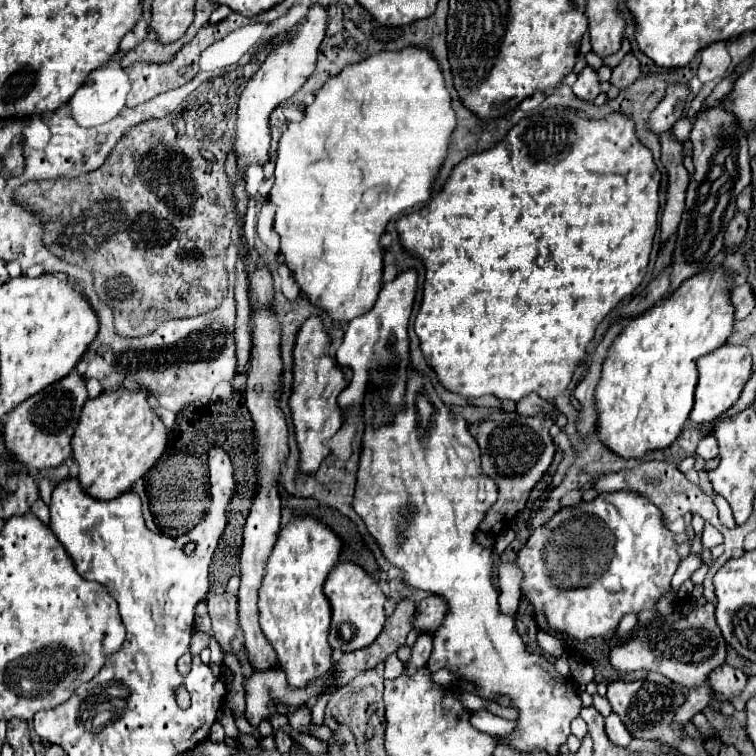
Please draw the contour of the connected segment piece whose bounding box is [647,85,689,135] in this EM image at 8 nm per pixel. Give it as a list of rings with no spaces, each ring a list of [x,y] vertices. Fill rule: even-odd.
[[[669,85],[665,99],[653,109],[647,119],[647,127],[655,135],[663,135],[673,129],[673,125],[683,117],[683,105],[687,99],[687,85]]]

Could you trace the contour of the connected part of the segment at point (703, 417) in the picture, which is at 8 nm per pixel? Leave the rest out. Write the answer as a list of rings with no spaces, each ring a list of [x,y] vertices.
[[[723,345],[713,353],[703,355],[697,361],[697,371],[699,371],[699,381],[695,387],[695,407],[691,411],[689,421],[699,425],[699,423],[709,423],[717,419],[721,413],[725,413],[737,403],[745,383],[751,377],[751,353],[747,347]]]

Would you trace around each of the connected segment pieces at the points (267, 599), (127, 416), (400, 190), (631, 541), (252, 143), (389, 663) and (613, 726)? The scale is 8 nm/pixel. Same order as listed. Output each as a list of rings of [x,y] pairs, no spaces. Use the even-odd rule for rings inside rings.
[[[299,517],[281,529],[267,561],[267,573],[259,591],[259,623],[291,687],[305,687],[331,667],[331,645],[327,641],[331,607],[323,595],[323,583],[339,553],[341,539],[329,527],[313,517]]]
[[[117,389],[117,391],[105,391],[97,399],[89,399],[81,411],[79,423],[73,433],[73,459],[79,465],[77,481],[85,489],[87,495],[99,501],[111,501],[119,497],[121,493],[129,491],[131,485],[143,477],[155,461],[163,455],[167,447],[167,429],[161,423],[161,419],[155,415],[153,407],[149,405],[149,395],[145,391],[129,391],[129,389]]]
[[[407,47],[407,49],[395,51],[395,53],[381,51],[377,55],[367,57],[365,61],[361,61],[357,65],[349,65],[339,75],[331,77],[315,95],[313,105],[307,107],[305,119],[301,123],[289,123],[287,131],[281,135],[279,147],[277,147],[277,159],[275,159],[275,183],[269,193],[269,201],[275,205],[273,229],[281,239],[279,251],[285,257],[283,263],[289,267],[297,287],[301,289],[301,295],[305,295],[305,299],[309,299],[309,303],[313,303],[315,307],[327,311],[335,323],[353,321],[355,317],[367,313],[373,307],[373,303],[377,301],[377,295],[381,289],[381,277],[383,277],[383,257],[381,257],[379,239],[385,233],[389,219],[393,219],[395,215],[401,215],[403,211],[407,211],[419,203],[425,203],[431,197],[431,185],[433,185],[435,175],[439,173],[441,163],[445,161],[445,151],[449,145],[449,137],[453,135],[453,129],[455,129],[455,113],[451,109],[451,99],[445,89],[443,73],[441,73],[437,61],[431,57],[431,53],[427,49]],[[367,189],[379,189],[379,197],[373,205],[367,205],[365,201],[362,201],[362,195]]]
[[[633,491],[599,495],[589,503],[581,501],[575,507],[559,509],[553,519],[533,531],[517,557],[517,565],[525,575],[521,585],[523,597],[535,605],[537,613],[545,613],[551,627],[575,639],[611,635],[623,615],[655,611],[655,601],[669,591],[679,561],[673,533],[665,529],[661,511]]]
[[[315,3],[309,9],[309,15],[305,15],[305,19],[301,19],[301,23],[293,27],[291,35],[283,43],[273,47],[269,57],[263,61],[263,65],[257,69],[257,73],[249,79],[247,87],[243,89],[239,107],[237,107],[237,125],[235,125],[235,151],[237,151],[237,159],[243,175],[249,163],[263,165],[267,161],[269,141],[271,141],[269,115],[277,105],[291,99],[313,73],[317,63],[317,51],[327,29],[327,17],[329,17],[327,9]]]
[[[393,653],[389,655],[384,661],[384,678],[385,679],[395,679],[403,673],[403,663],[399,661],[399,657]]]
[[[611,713],[607,719],[605,719],[605,733],[607,733],[607,737],[609,737],[609,741],[613,743],[613,745],[617,745],[617,747],[627,747],[629,743],[631,743],[631,735],[629,735],[629,731],[627,731],[627,727],[621,723],[621,719],[615,715],[615,713]]]

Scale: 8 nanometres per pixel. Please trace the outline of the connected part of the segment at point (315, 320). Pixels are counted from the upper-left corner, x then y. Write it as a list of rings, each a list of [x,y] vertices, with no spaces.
[[[309,317],[297,333],[293,349],[293,393],[289,397],[291,419],[295,427],[295,441],[299,447],[299,473],[315,475],[321,461],[329,455],[327,441],[341,429],[343,411],[337,405],[337,395],[345,389],[343,373],[329,355],[331,341],[319,317]]]

